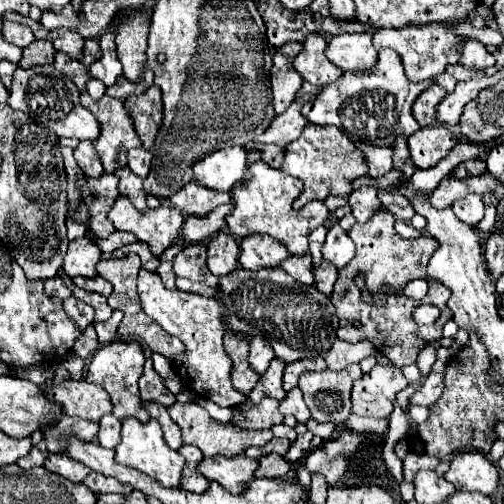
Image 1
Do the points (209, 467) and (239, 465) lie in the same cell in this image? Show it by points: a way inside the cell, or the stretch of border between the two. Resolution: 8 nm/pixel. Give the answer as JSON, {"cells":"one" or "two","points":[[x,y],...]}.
{"cells":"one","points":[[224,470]]}

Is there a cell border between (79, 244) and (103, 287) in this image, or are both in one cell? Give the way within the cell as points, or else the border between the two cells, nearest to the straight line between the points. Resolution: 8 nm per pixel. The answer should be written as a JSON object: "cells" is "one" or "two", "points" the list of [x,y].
{"cells":"two","points":[[72,279],[76,278],[77,276],[82,276],[85,278],[94,278],[98,275]]}

